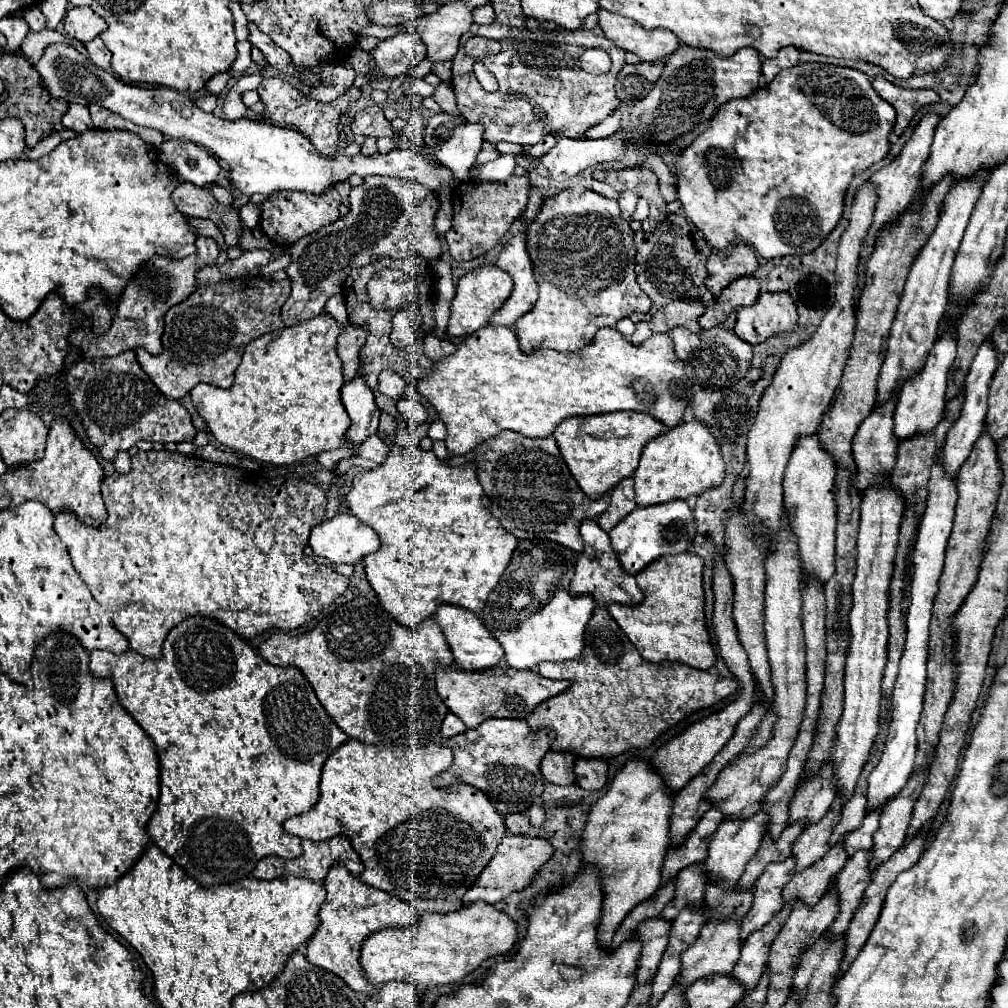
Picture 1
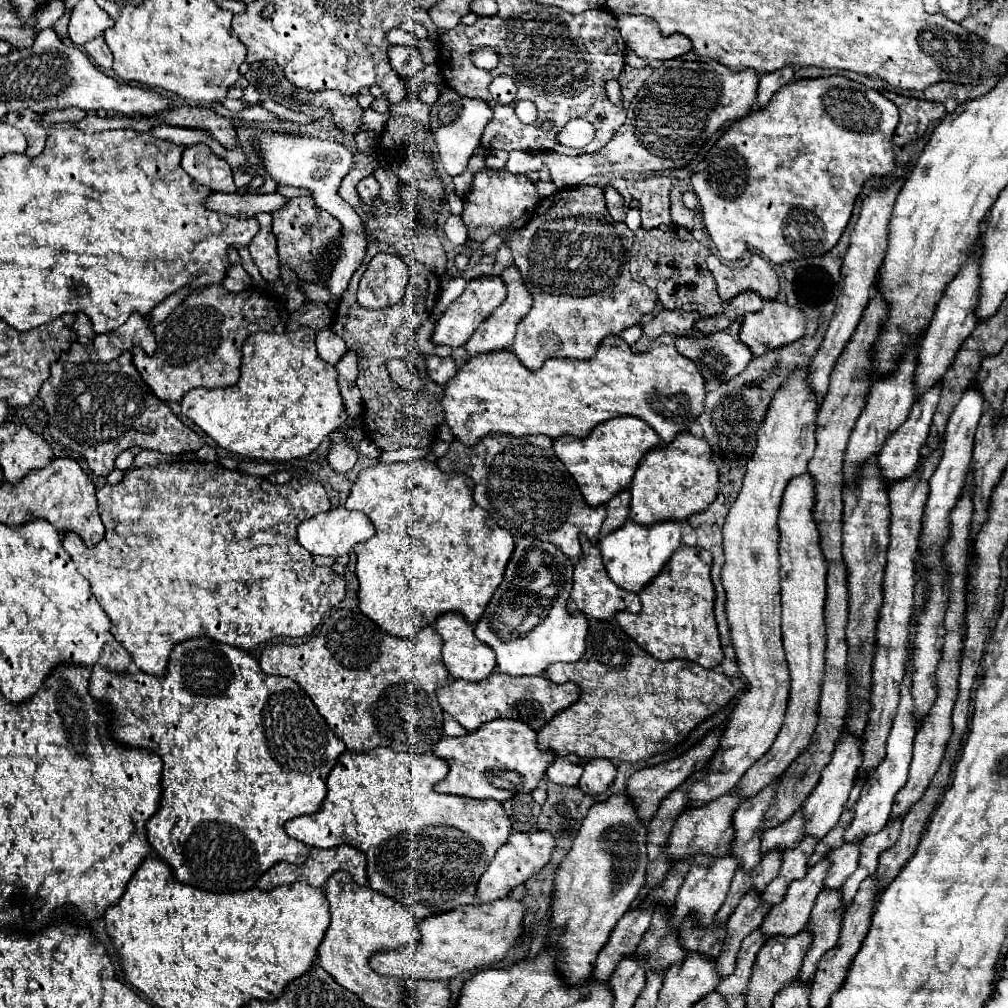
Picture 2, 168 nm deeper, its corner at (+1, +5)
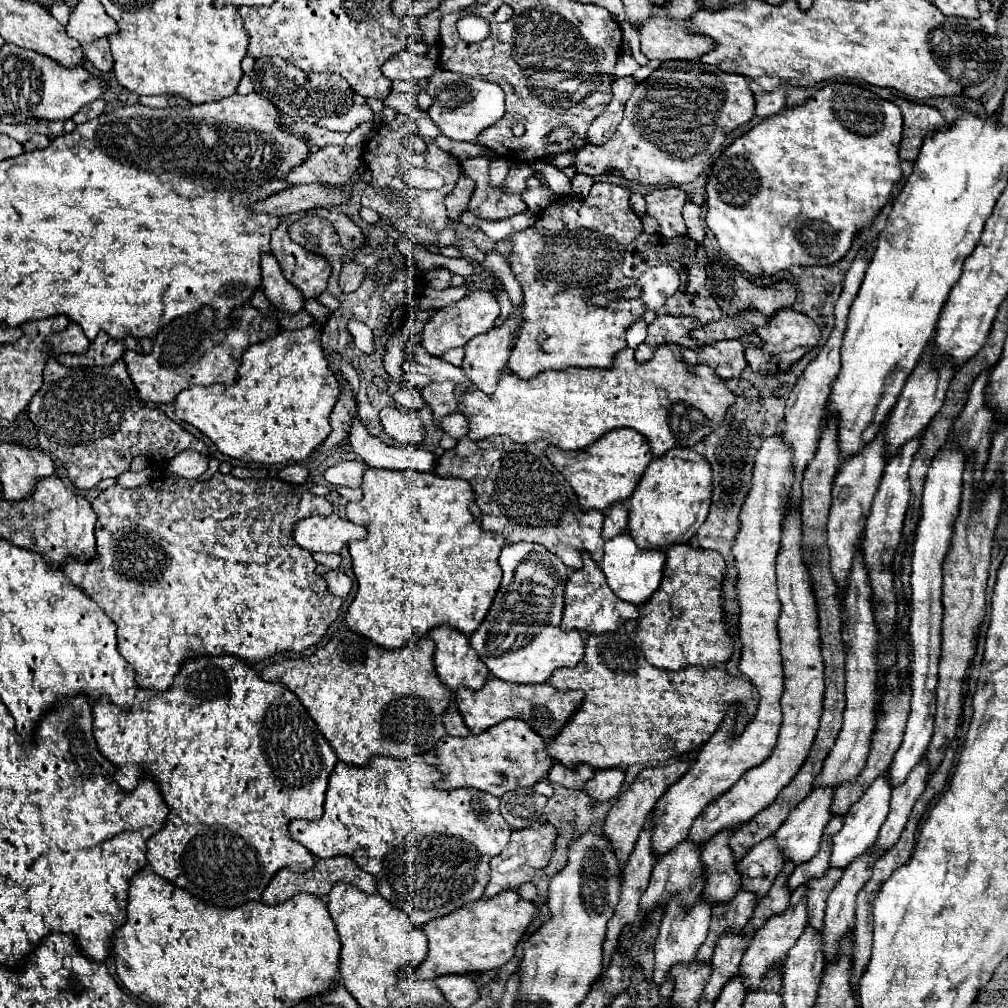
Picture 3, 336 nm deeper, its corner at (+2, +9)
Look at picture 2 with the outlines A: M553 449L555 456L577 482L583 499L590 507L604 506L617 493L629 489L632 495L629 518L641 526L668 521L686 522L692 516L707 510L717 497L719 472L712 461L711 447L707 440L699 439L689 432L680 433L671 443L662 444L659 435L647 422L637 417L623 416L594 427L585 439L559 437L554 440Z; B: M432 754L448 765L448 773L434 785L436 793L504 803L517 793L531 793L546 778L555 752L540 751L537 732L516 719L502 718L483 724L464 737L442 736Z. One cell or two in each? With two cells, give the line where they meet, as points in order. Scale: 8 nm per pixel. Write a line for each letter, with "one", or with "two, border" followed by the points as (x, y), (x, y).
A: two, border (662, 444), (652, 448), (642, 457), (633, 473), (629, 488)
B: one

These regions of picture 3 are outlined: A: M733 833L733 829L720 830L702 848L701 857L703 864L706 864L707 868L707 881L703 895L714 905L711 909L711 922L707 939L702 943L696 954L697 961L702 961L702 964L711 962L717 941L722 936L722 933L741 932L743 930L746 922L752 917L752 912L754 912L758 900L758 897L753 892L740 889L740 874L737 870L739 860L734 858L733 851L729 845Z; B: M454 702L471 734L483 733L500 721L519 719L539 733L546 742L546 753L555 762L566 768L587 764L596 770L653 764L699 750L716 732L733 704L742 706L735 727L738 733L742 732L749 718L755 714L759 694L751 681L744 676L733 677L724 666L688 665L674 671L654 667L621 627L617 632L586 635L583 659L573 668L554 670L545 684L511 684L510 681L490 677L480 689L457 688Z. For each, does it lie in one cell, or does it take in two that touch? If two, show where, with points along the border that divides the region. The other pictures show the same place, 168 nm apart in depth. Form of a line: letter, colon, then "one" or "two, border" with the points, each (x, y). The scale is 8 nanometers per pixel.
A: two, border (739, 888), (727, 901), (714, 905)
B: two, border (546, 682), (562, 692), (579, 689), (584, 694), (579, 706), (559, 731), (546, 742)

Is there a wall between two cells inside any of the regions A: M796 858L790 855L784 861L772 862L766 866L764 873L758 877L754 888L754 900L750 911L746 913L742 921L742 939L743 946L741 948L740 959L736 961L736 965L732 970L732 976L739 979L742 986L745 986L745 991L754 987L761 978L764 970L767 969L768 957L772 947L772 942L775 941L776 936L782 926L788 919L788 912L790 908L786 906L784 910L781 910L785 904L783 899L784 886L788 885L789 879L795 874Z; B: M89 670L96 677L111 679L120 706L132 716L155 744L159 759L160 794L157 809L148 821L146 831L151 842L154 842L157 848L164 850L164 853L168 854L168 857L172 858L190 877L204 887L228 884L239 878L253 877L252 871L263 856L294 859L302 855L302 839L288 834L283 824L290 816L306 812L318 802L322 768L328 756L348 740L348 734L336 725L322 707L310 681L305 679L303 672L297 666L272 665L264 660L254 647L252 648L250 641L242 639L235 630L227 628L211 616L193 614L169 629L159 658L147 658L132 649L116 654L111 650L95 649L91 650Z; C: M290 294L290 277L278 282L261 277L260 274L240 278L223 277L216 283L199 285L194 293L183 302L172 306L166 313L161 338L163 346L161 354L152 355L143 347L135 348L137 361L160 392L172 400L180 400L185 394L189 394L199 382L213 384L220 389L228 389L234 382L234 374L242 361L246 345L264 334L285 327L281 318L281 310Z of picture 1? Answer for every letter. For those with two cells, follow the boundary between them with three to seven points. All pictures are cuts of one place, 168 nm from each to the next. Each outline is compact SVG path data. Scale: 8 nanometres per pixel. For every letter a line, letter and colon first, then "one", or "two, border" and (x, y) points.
A: two, border (780, 910), (759, 928), (754, 929), (744, 941)
B: one
C: one

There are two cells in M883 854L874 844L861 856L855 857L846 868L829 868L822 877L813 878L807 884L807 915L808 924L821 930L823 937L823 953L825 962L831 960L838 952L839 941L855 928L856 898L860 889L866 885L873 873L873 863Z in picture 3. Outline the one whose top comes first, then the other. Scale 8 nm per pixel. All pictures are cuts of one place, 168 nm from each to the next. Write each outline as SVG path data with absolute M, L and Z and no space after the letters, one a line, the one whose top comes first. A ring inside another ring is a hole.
M874 844L868 848L865 853L861 856L855 857L851 861L850 865L844 868L841 879L838 880L836 887L828 896L828 902L826 904L826 912L824 916L824 922L821 930L823 937L823 953L825 956L825 962L831 960L838 952L839 941L842 937L848 933L848 931L855 928L855 911L856 911L856 898L860 889L866 885L867 881L870 880L871 874L873 873L873 863L878 860L883 854L882 850L879 850Z
M829 868L822 877L813 878L807 884L808 924L816 930L822 930L828 896L843 875L844 868Z

